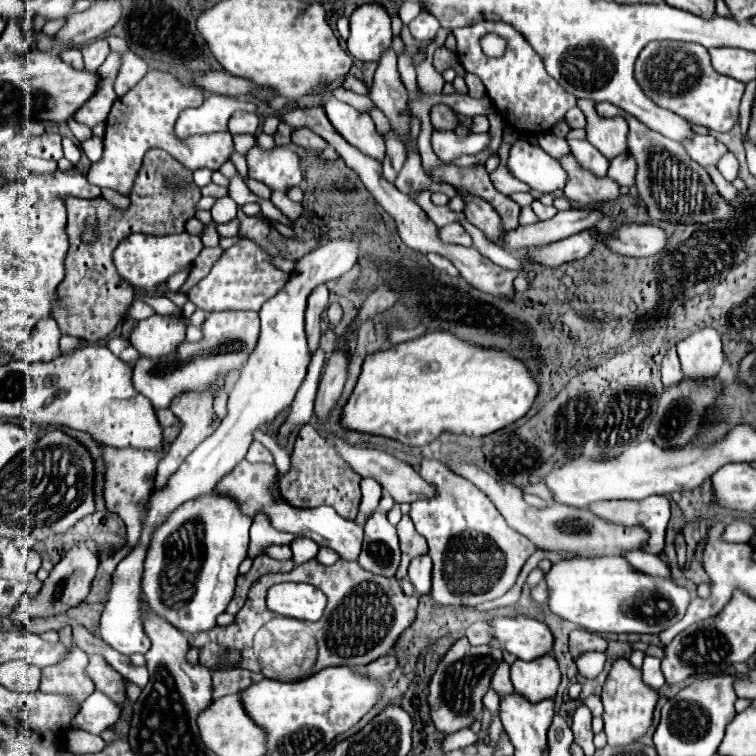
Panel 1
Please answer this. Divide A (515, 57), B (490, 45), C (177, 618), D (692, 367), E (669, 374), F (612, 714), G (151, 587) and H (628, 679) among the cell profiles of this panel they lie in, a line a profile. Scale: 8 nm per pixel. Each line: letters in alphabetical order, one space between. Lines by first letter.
A
B
C G
D
E
F H

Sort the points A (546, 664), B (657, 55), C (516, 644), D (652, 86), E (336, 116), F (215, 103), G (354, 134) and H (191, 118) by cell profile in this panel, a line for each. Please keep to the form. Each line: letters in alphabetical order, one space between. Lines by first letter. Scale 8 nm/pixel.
A
B D
C
E G
F H

